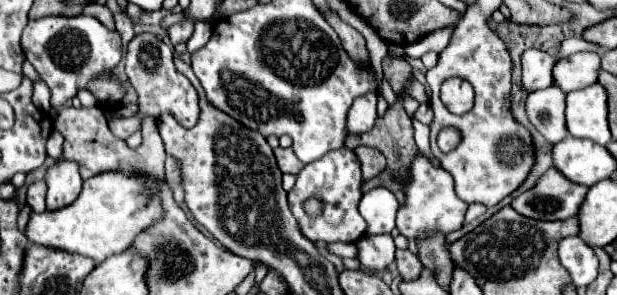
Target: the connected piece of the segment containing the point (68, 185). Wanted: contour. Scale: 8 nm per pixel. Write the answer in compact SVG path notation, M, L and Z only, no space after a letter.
M60 162L56 166L50 166L46 172L46 182L46 210L50 212L70 206L82 190L82 178L78 174L78 164L74 162Z

